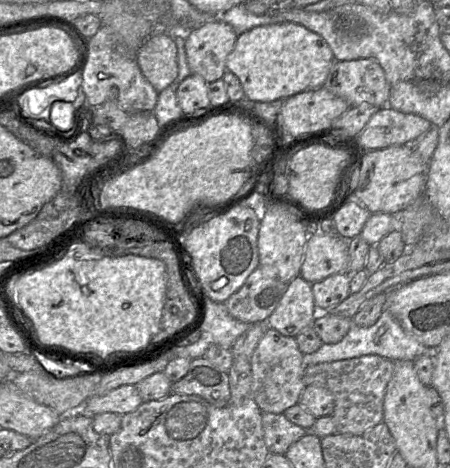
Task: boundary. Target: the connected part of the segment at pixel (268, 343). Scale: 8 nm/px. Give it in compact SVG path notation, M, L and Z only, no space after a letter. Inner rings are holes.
M268 327L250 357L252 370L251 396L262 412L282 414L286 409L299 404L299 398L306 387L303 382L304 354L295 337L282 335Z

